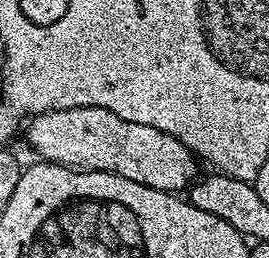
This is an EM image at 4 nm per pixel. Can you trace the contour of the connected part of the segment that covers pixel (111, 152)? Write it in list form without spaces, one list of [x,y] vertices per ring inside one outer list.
[[[73,107],[37,113],[26,122],[25,133],[26,129],[27,141],[36,153],[36,158],[52,161],[70,169],[116,173],[121,175],[121,179],[133,179],[133,183],[153,187],[157,191],[178,194],[186,190],[201,173],[200,162],[191,149],[185,147],[185,143],[181,143],[181,139],[165,131],[157,131],[157,127],[145,127],[145,123],[129,123],[129,119],[121,119],[121,115],[113,115],[113,111],[105,111],[101,107]]]

